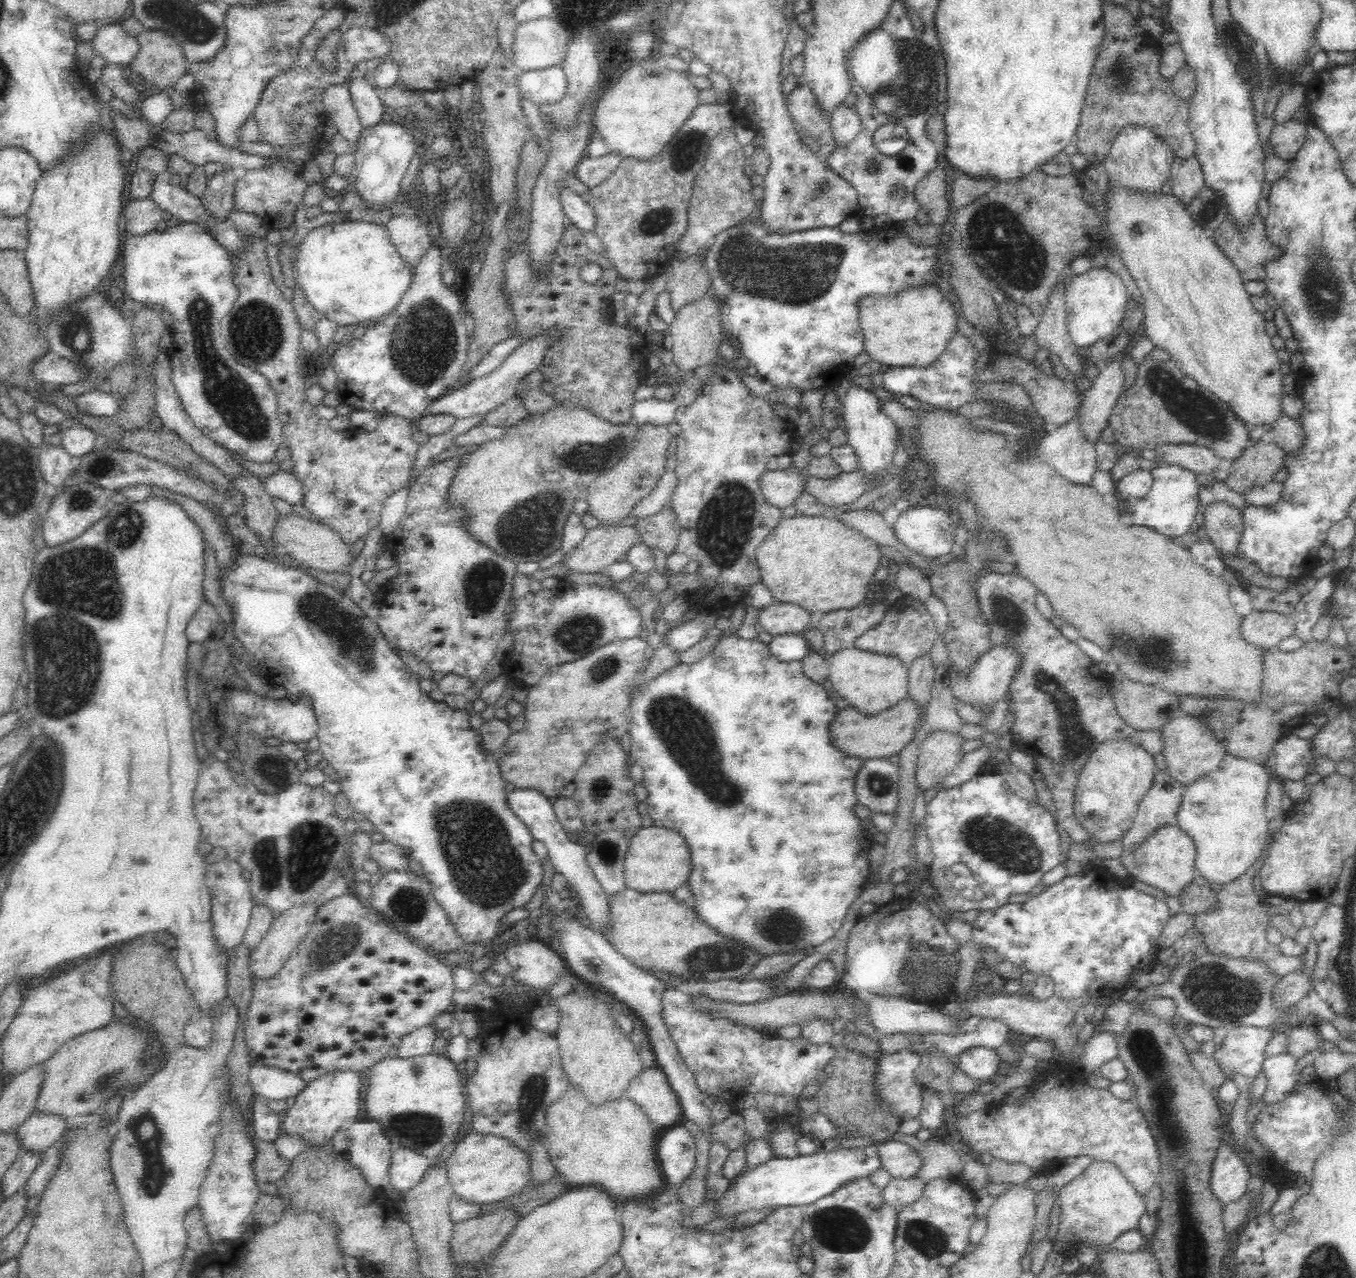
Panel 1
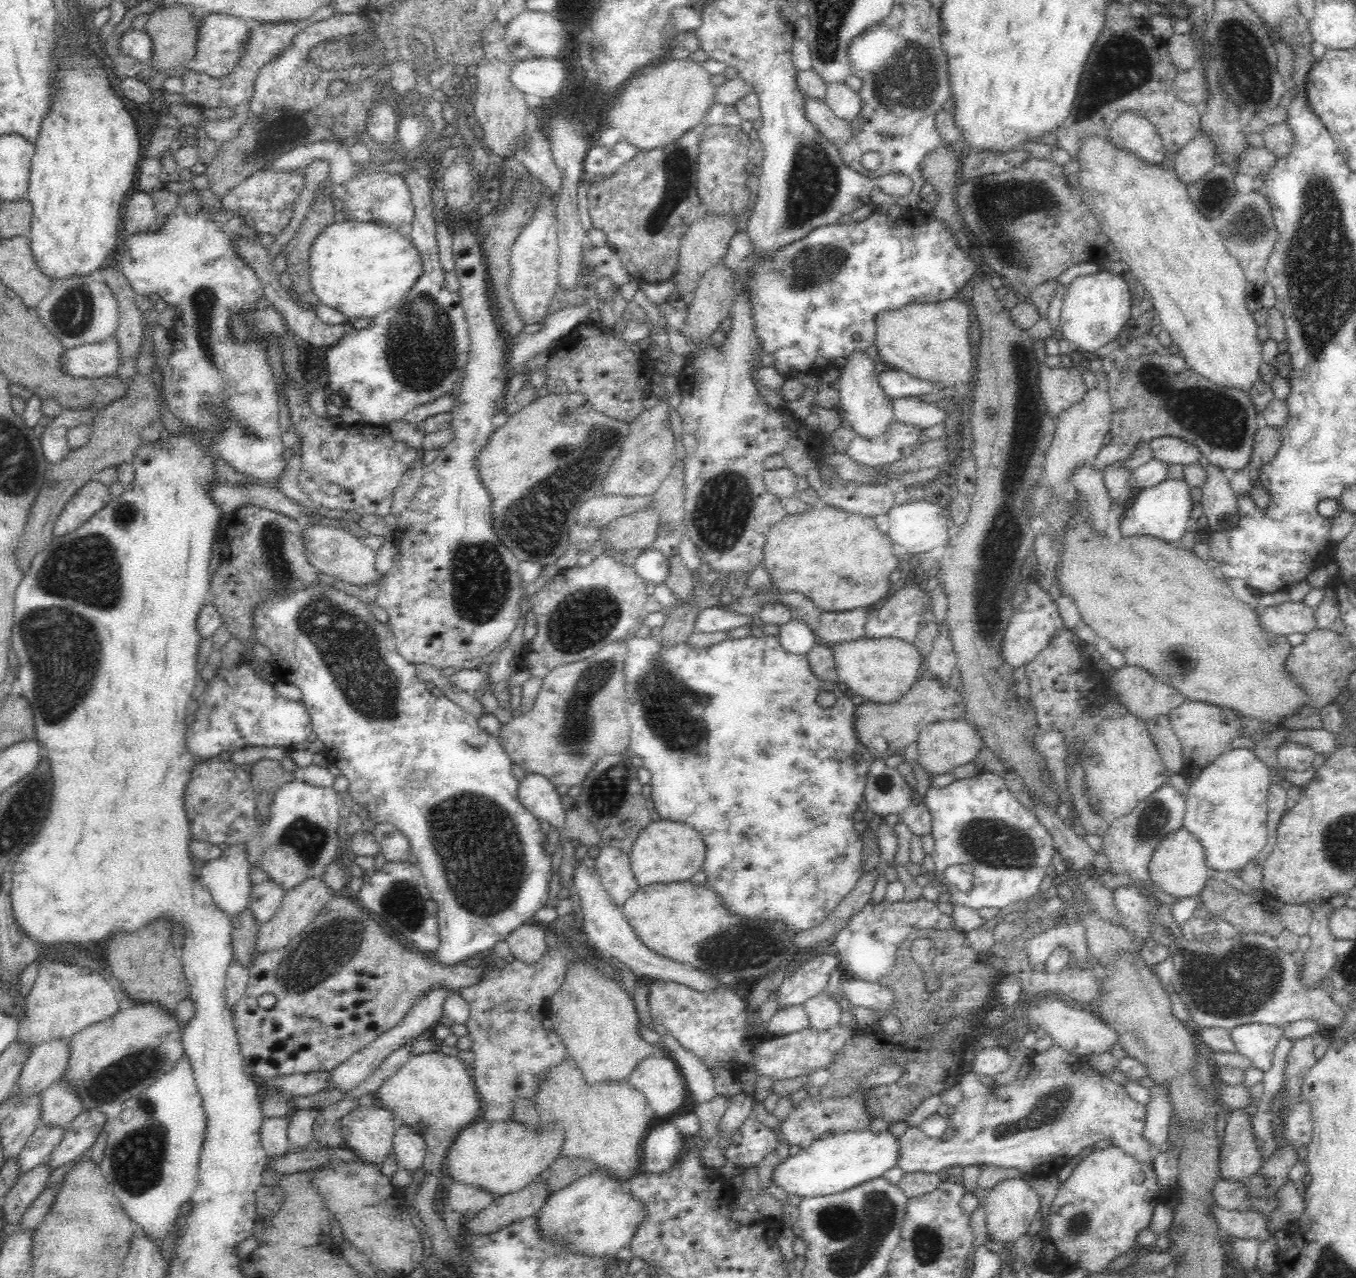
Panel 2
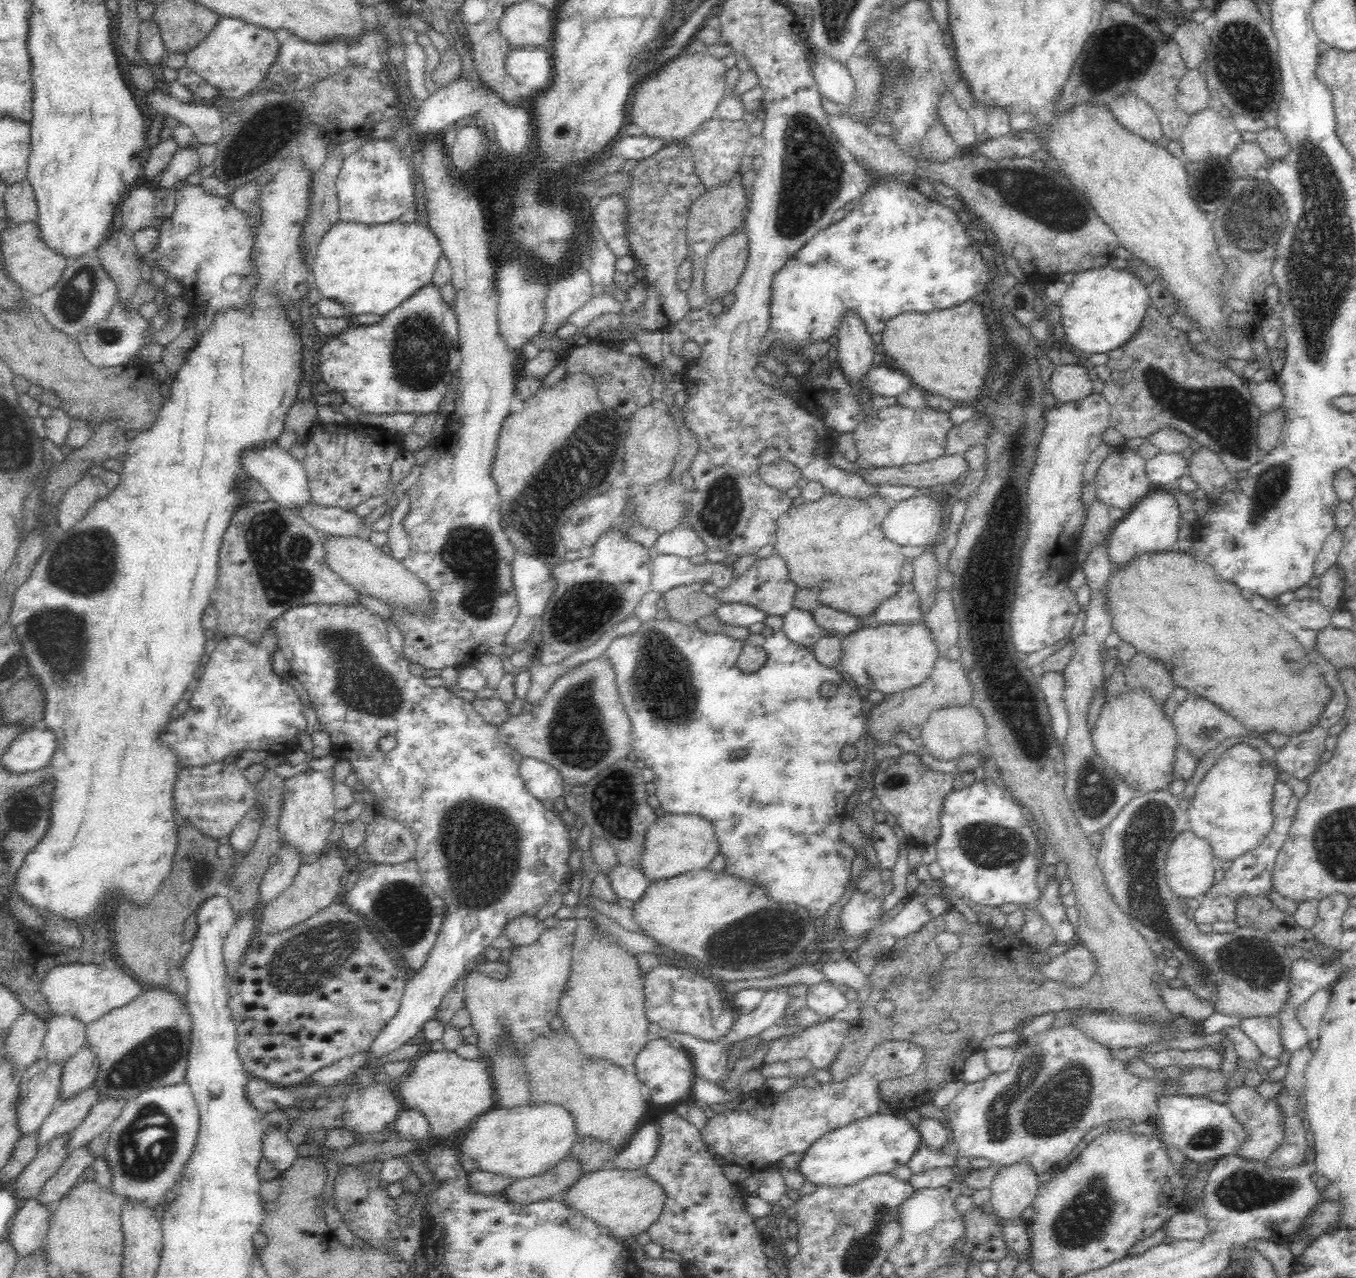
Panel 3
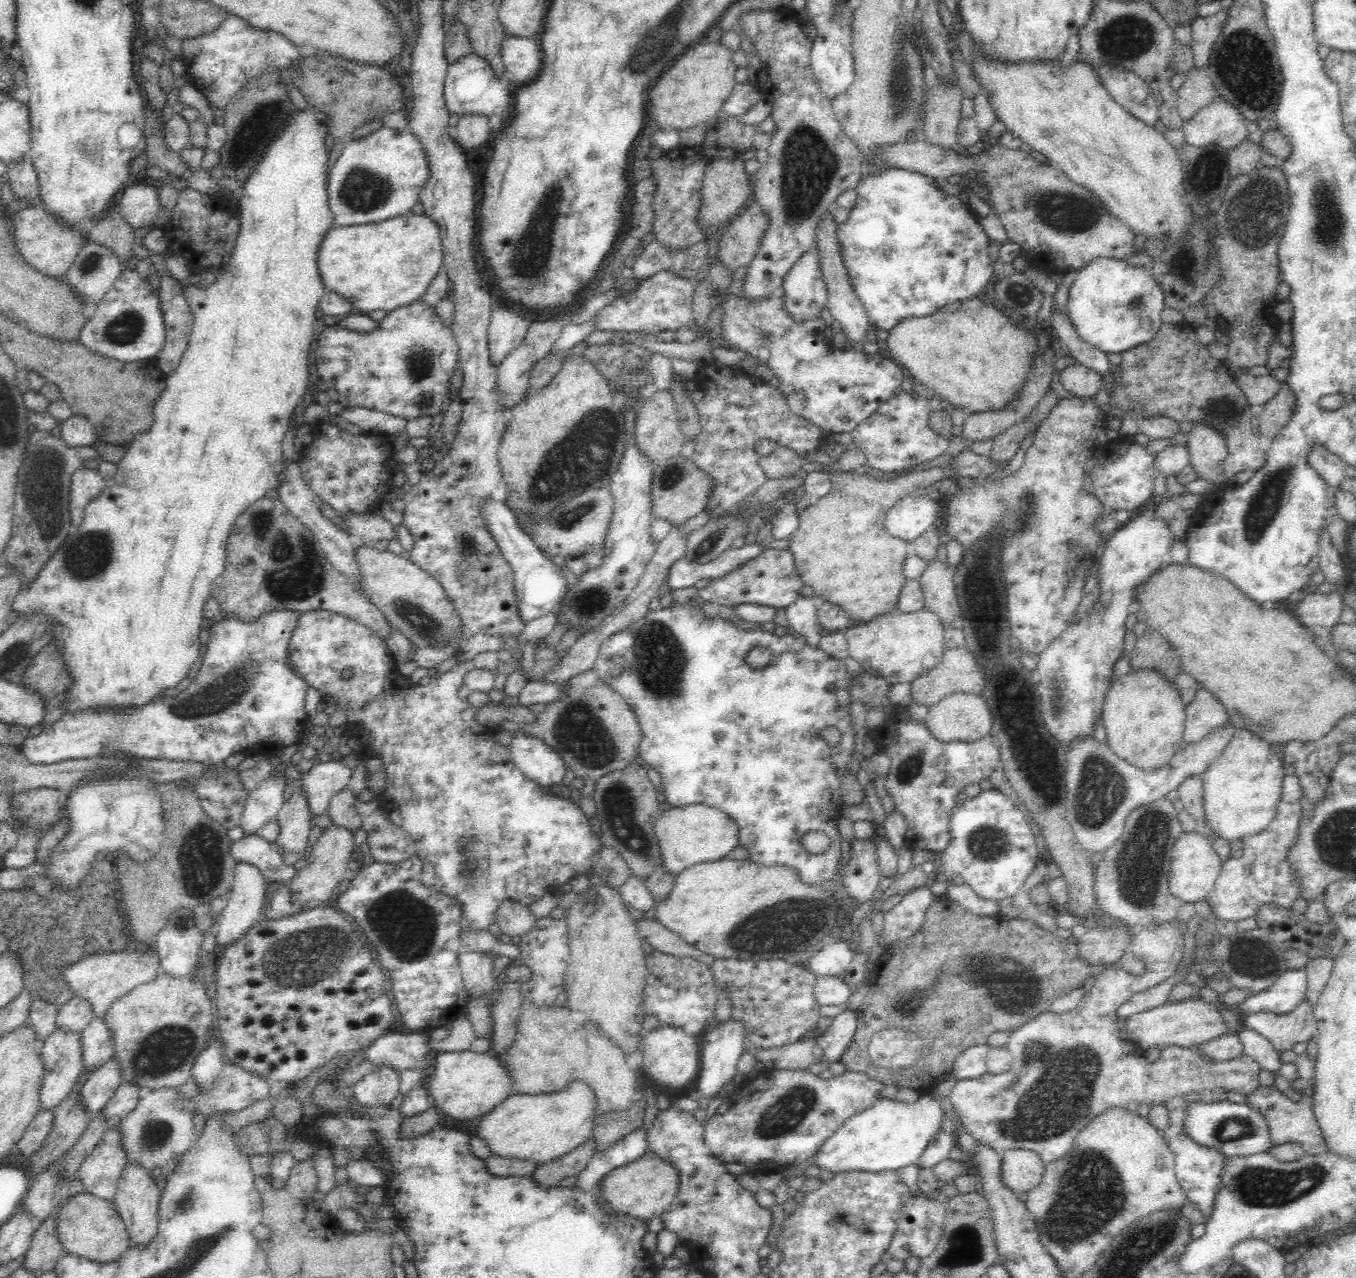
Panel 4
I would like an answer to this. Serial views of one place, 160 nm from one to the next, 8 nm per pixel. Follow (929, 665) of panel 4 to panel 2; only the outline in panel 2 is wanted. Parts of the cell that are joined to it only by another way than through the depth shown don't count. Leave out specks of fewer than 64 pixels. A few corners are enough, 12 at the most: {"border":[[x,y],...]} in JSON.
{"border":[[898,638],[830,646],[838,683],[865,702],[896,702],[920,653]]}

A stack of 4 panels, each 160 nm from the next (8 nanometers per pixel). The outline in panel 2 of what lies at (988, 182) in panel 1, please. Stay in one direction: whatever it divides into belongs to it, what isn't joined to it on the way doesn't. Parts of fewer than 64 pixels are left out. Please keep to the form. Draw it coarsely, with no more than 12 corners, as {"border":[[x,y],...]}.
{"border":[[1022,149],[1006,154],[971,152],[960,161],[965,183],[1006,172],[1029,155]]}

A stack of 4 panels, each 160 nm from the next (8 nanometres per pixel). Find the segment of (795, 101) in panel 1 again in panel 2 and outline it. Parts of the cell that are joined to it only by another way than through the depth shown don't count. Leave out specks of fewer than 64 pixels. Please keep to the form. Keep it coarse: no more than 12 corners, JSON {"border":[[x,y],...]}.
{"border":[[804,96],[806,118],[837,145],[852,140],[850,123],[824,98]]}

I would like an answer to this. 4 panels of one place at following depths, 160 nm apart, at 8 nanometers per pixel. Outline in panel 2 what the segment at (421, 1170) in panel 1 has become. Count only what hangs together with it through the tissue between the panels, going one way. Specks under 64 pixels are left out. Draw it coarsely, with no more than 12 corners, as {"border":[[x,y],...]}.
{"border":[[402,1125],[392,1153],[398,1168],[413,1175],[427,1148],[422,1135]]}

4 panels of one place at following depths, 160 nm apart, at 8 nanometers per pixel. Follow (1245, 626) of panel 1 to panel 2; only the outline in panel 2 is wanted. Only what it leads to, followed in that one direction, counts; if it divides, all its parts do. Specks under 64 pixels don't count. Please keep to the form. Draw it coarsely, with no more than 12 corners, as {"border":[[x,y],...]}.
{"border":[[1289,601],[1258,613],[1259,626],[1278,635],[1315,628],[1315,610]]}

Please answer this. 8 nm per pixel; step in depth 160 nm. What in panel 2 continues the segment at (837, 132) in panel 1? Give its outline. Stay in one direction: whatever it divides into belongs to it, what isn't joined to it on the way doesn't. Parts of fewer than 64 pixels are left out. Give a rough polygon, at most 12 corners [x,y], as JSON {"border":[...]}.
{"border":[[846,83],[823,86],[825,103],[850,124],[861,111],[858,91]]}

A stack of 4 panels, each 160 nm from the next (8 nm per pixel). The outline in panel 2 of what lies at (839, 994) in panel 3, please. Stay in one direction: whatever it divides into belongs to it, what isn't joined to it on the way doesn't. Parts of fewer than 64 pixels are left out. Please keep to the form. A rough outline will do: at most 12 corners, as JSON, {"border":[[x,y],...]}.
{"border":[[825,991],[804,1002],[809,1027],[839,1025],[844,1003]]}

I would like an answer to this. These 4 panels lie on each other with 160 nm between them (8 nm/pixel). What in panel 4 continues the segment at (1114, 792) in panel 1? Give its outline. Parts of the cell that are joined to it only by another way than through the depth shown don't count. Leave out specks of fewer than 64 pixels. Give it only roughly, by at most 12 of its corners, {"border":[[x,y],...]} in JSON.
{"border":[[1140,669],[1118,677],[1101,714],[1104,744],[1157,771],[1183,747],[1174,683]]}

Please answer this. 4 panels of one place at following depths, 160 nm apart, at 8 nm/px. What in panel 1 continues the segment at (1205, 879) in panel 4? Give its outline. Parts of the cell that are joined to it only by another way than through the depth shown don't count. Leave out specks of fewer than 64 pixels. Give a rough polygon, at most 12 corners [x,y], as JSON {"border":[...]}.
{"border":[[1177,825],[1118,857],[1129,875],[1177,896],[1197,876],[1194,841]]}

